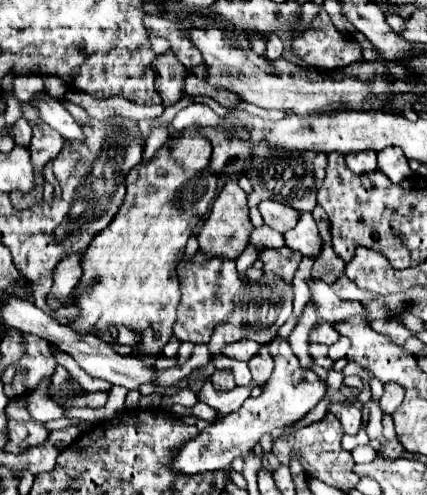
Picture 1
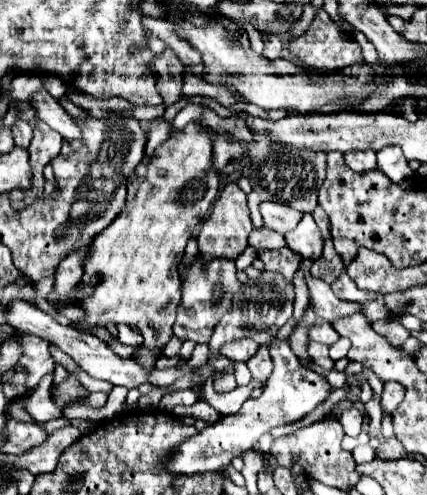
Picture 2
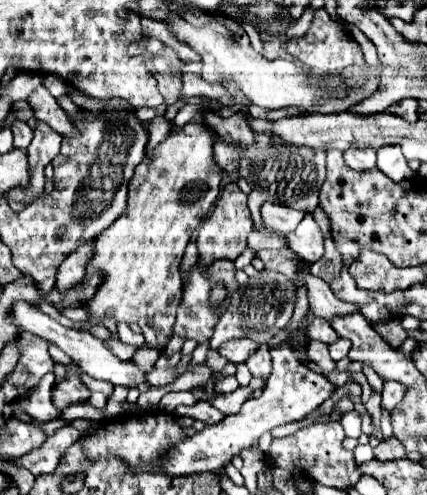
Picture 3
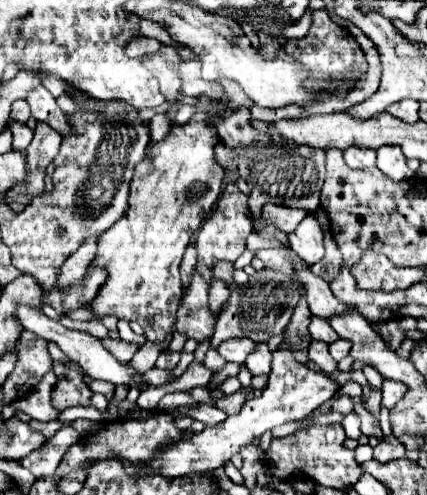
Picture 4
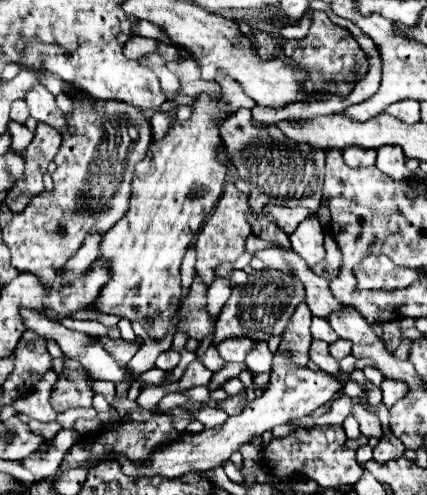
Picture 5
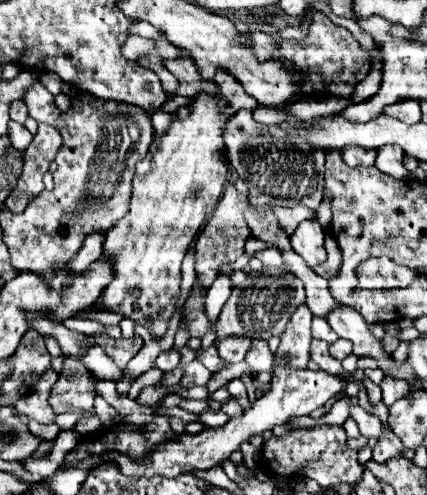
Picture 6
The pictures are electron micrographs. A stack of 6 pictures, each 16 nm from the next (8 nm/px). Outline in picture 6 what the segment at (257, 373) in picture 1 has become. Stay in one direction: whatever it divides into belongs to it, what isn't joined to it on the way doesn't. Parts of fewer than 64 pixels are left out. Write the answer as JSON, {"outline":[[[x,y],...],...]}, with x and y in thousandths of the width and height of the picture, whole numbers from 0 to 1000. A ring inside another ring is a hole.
{"outline":[[[595,683],[590,687],[590,703],[581,707],[581,719],[576,719],[576,731],[595,743],[595,747],[632,747],[637,743],[637,727],[642,727],[642,715],[632,711],[623,687],[614,683]]]}

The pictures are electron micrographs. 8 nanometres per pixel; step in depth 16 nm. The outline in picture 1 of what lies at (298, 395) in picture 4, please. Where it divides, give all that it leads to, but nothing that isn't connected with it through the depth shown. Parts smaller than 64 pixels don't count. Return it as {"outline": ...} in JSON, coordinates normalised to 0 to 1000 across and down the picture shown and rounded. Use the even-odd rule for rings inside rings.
{"outline":[[[670,687],[632,691],[628,711],[642,723],[642,752],[628,764],[623,780],[614,784],[614,796],[604,804],[585,800],[557,832],[525,840],[515,853],[501,853],[496,861],[473,869],[464,881],[436,889],[398,933],[403,954],[464,958],[487,949],[529,949],[548,925],[567,925],[595,901],[604,901],[604,889],[618,877],[628,877],[637,865],[698,853],[726,828],[735,828],[735,820],[763,800],[768,776],[749,768],[731,747],[717,747],[703,739],[698,723],[689,719]]]}

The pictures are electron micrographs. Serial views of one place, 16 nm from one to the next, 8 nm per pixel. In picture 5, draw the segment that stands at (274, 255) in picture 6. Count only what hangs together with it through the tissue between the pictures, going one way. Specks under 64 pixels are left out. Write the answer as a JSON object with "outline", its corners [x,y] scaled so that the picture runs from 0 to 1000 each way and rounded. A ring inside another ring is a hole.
{"outline":[[[628,501],[628,505],[600,509],[600,517],[618,529],[623,541],[646,541],[646,545],[660,545],[665,554],[679,554],[674,533],[665,529],[665,505],[656,505],[656,501]]]}

